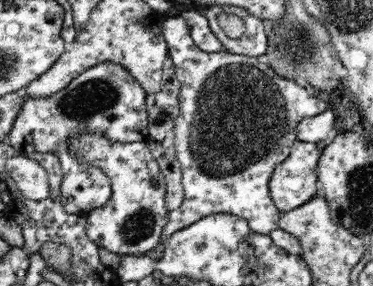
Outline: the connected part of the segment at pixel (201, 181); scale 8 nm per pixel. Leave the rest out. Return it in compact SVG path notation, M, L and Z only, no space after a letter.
M166 16L163 37L182 86L173 145L181 164L184 200L178 208L169 212L168 222L161 232L161 242L164 243L177 230L216 213L234 214L244 219L254 232L269 235L272 230L279 228L281 217L269 191L273 170L290 154L292 145L297 141L298 123L322 114L329 105L316 95L310 95L302 85L278 76L268 63L259 62L258 57L230 54L225 50L211 53L200 50L192 40L186 19L182 16Z

